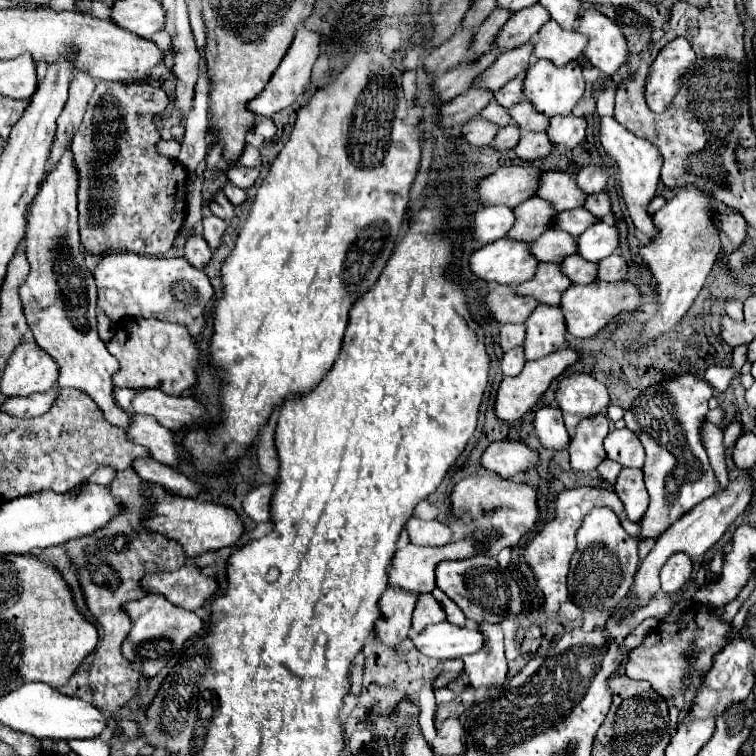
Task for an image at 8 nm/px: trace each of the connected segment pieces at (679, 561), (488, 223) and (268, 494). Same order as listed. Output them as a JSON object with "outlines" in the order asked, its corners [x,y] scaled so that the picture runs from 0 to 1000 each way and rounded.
{"outlines":[[[[893,730],[874,751],[874,780],[882,786],[893,786],[909,775],[914,767],[917,743],[909,733]]],[[[639,272],[626,286],[626,310],[634,323],[649,323],[671,312],[681,296],[681,278],[673,272]]],[[[348,640],[337,648],[332,648],[321,659],[321,675],[337,688],[337,690],[356,690],[358,688],[358,659],[361,659],[364,643]]]]}

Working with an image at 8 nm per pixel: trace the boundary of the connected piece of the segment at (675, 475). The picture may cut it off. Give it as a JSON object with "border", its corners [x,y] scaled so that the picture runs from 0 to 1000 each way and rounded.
{"border":[[[906,495],[856,513],[827,545],[824,556],[829,558],[829,566],[845,577],[853,593],[851,627],[861,667],[845,690],[851,712],[877,706],[901,680],[911,677],[927,661],[943,656],[951,646],[925,577],[925,563],[933,556],[938,542],[935,532],[940,524],[943,513],[933,503]]]}

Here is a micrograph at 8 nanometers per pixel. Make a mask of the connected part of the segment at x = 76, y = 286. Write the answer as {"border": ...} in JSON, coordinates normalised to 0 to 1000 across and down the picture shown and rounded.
{"border":[[[89,196],[73,225],[67,225],[54,241],[52,257],[38,270],[33,328],[41,357],[36,370],[25,378],[25,392],[49,458],[67,468],[78,484],[81,500],[75,500],[75,511],[110,516],[139,545],[139,553],[149,563],[168,569],[173,561],[173,545],[155,537],[149,524],[152,511],[147,505],[147,497],[157,489],[157,481],[128,444],[128,381],[123,362],[112,352],[104,317],[102,233],[104,225],[99,228],[97,204],[94,196]]]}

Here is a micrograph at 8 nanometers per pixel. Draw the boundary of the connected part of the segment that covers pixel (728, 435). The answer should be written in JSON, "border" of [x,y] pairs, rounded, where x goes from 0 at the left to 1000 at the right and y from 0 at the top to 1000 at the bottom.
{"border":[[[970,556],[970,558],[959,566],[959,579],[956,579],[959,595],[972,587],[972,582],[980,577],[980,571],[983,571],[983,563],[980,563],[980,558],[975,558],[975,556]]]}

